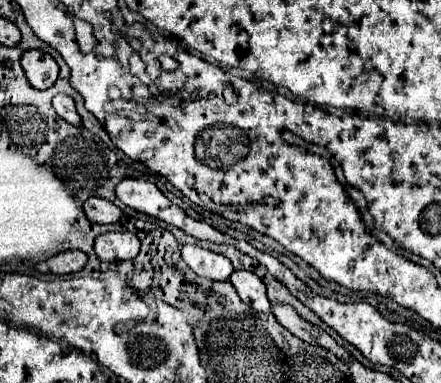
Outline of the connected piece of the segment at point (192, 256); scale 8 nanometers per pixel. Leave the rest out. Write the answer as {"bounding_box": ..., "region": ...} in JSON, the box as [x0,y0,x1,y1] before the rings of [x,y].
{"bounding_box":[182,244,234,280],"region":[[[186,244],[182,248],[182,258],[198,276],[208,280],[228,280],[230,274],[234,272],[226,256],[216,254],[212,250],[204,250],[200,246]]]}

